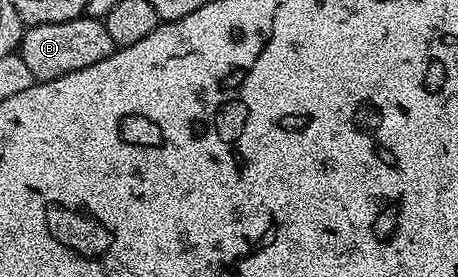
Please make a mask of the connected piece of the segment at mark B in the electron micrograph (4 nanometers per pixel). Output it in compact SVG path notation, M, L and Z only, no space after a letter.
M81 17L70 21L29 26L20 37L18 53L22 57L22 61L26 61L33 80L43 81L66 77L66 73L78 73L78 69L87 69L90 65L98 65L98 61L106 61L106 57L113 55L117 49L116 43L110 39L110 33L106 33L104 22L91 17Z

